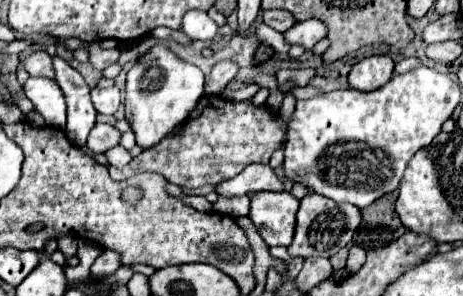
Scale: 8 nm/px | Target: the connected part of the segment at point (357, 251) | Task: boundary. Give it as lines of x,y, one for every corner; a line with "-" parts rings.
352,246
352,248
350,248
350,254
348,254
346,270
348,270
350,274
358,272
358,270
360,270
360,266
364,264
364,260
366,260
366,250
364,250
362,246

